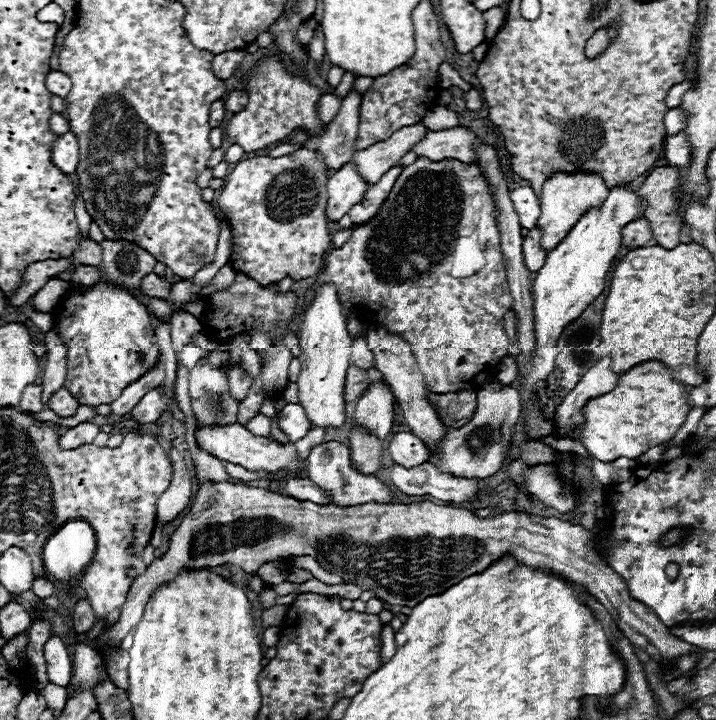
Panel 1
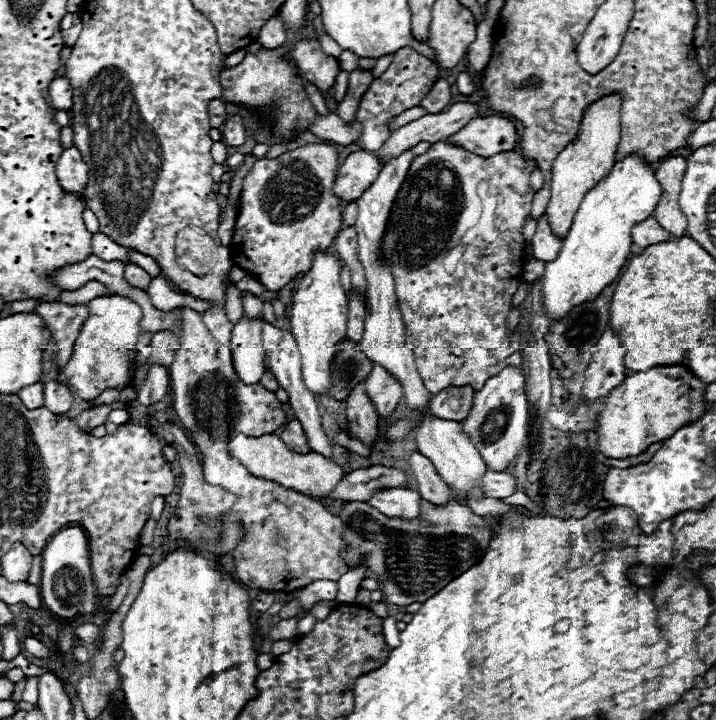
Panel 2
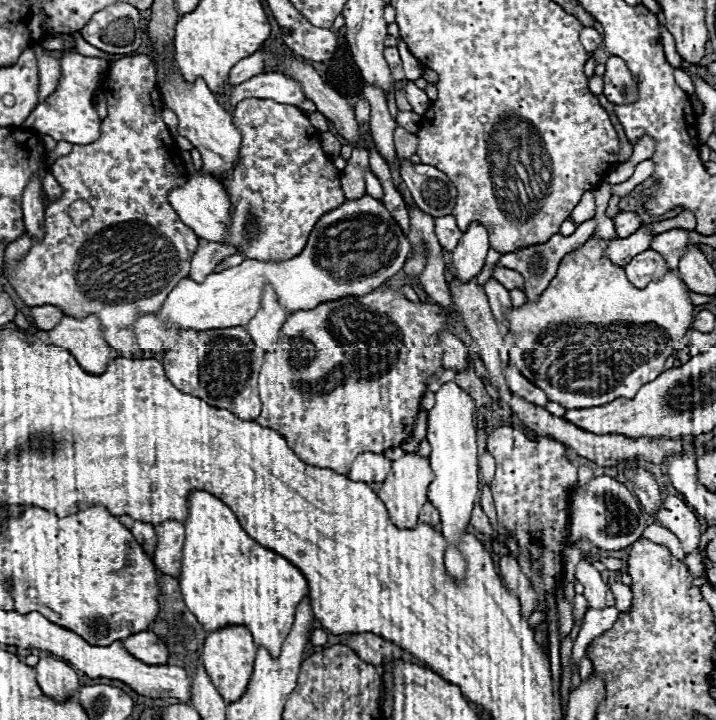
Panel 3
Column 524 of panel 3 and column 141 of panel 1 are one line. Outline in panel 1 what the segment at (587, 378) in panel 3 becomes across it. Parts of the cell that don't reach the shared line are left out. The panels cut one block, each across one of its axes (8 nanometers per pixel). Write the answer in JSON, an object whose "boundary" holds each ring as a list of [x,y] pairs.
{"boundary":[[[96,282],[86,288],[70,288],[58,306],[52,310],[54,324],[58,326],[58,334],[62,344],[66,346],[66,382],[64,388],[70,390],[78,398],[80,404],[98,406],[114,402],[122,390],[142,378],[150,368],[156,366],[160,348],[156,348],[156,338],[150,326],[150,316],[144,304],[140,304],[132,294],[108,286],[104,282]]]}

